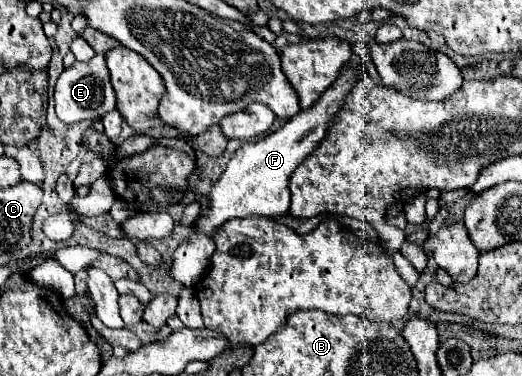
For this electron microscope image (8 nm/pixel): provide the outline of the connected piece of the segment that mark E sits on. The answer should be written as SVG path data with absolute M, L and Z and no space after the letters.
M96 55L90 63L76 61L70 69L64 69L56 83L54 101L56 101L56 115L64 123L78 123L84 119L100 119L106 113L114 111L116 95L114 95L112 83L110 83L110 75L106 71L104 55Z

